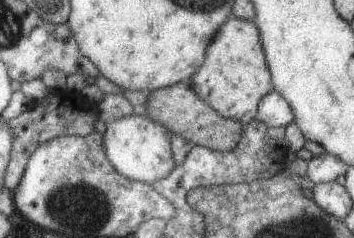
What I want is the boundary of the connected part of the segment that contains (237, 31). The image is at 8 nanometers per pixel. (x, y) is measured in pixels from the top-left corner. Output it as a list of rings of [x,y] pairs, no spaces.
[[[232,16],[221,24],[205,48],[203,66],[191,76],[189,84],[220,116],[241,120],[243,125],[254,121],[261,98],[274,91],[257,25],[253,21]]]

